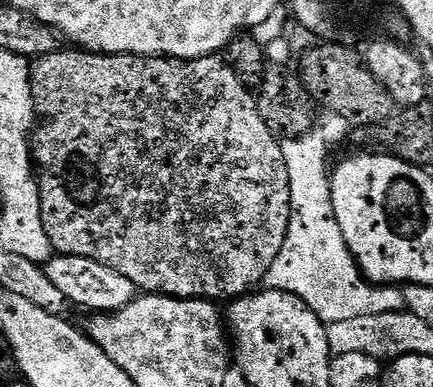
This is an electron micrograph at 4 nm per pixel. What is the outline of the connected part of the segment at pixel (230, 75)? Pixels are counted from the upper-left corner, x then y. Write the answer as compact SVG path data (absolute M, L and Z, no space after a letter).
M75 47L66 48L63 51L61 49L38 58L31 67L31 90L35 100L35 115L37 118L37 124L31 138L31 152L34 164L37 166L41 219L45 223L45 231L51 240L52 250L64 257L77 255L85 259L93 259L97 263L103 263L105 267L111 267L113 271L125 275L125 279L129 279L129 283L133 283L136 290L142 291L144 294L160 293L162 297L180 297L181 299L198 297L216 303L222 303L222 301L227 303L232 299L246 297L256 287L262 286L267 280L269 267L273 267L273 259L277 259L277 255L281 255L281 247L285 247L285 235L291 218L291 196L289 195L289 175L283 162L282 144L269 131L269 127L265 127L265 119L261 119L259 114L258 100L252 94L251 97L247 94L250 93L248 86L244 85L242 79L231 70L230 65L219 55L183 61L179 57L134 57L131 53L93 53L80 51Z

